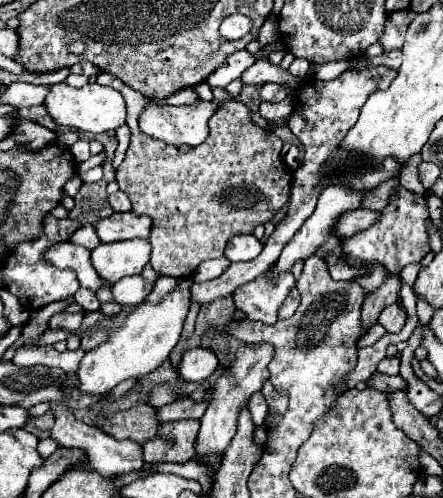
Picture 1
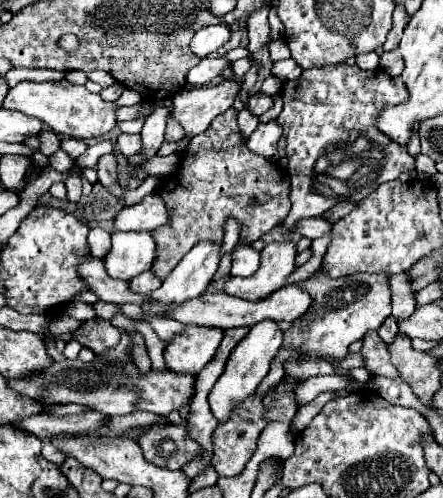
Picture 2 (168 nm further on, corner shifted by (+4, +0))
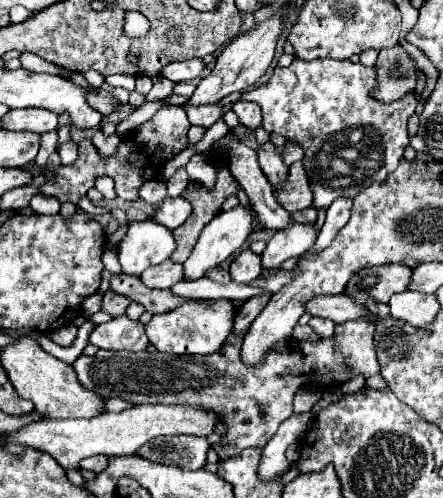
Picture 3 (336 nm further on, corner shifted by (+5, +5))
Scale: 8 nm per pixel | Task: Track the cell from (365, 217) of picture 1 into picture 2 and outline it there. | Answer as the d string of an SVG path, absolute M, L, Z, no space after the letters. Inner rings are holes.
M310 218L310 220L302 220L294 224L294 232L298 232L300 236L306 238L320 238L322 234L328 234L332 230L332 224L328 224L324 218Z

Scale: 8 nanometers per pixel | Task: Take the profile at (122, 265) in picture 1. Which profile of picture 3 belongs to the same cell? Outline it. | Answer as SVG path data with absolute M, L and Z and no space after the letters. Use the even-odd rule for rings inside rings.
M129 221L127 233L117 245L123 273L139 277L147 267L163 263L171 257L175 239L165 225L155 221Z

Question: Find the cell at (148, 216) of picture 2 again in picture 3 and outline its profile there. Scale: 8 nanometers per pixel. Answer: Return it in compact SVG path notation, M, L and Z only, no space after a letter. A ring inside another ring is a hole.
M165 197L159 207L153 211L153 221L165 225L167 229L175 229L185 223L185 219L191 215L191 205L183 197Z

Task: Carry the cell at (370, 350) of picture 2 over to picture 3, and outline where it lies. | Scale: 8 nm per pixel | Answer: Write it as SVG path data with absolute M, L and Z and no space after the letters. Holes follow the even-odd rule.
M359 317L335 325L335 335L329 339L297 343L289 347L289 353L271 351L259 367L247 367L241 363L239 349L243 337L229 335L225 345L211 355L181 357L159 351L97 351L93 357L81 355L73 363L73 369L79 383L101 397L121 397L131 405L193 405L225 413L221 419L227 433L211 447L219 459L231 459L247 447L265 447L265 443L275 435L279 423L293 415L293 395L301 385L309 385L321 377L323 387L333 387L357 377L359 373L363 377L377 375L381 367L373 335L375 325L369 319Z

